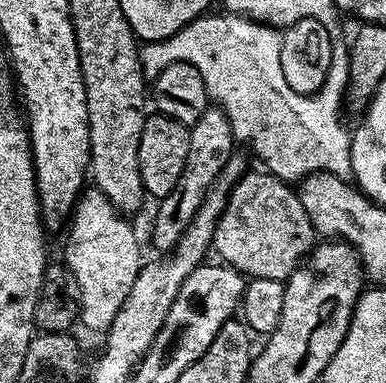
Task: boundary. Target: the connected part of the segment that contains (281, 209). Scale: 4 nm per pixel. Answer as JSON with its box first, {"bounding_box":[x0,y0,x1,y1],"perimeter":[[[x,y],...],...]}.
{"bounding_box":[212,169,316,280],"perimeter":[[[265,169],[247,170],[230,190],[226,198],[224,213],[216,225],[212,251],[221,262],[228,263],[250,279],[272,277],[287,280],[290,275],[310,254],[316,243],[316,232],[297,190],[287,180],[271,175]]]}

